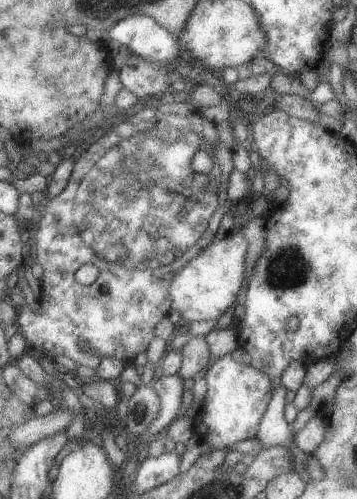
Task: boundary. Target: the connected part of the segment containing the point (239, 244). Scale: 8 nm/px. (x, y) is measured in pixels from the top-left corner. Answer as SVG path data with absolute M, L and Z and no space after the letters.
M229 233L220 241L212 241L196 257L185 263L171 279L168 291L171 307L187 324L192 321L218 319L228 307L241 300L246 286L245 255L247 241L240 233Z

